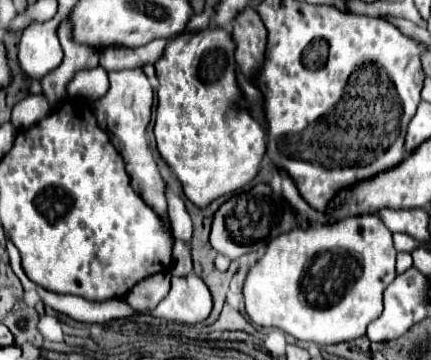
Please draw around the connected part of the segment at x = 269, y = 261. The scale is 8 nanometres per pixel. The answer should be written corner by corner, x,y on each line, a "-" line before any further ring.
364,214
364,216
352,216
344,218
336,224
326,224
326,226
310,226
310,228
296,228
294,232
286,232
282,236
276,236
268,248
266,254
250,268
248,278
244,282
244,298
246,298
246,314
248,318
264,328
280,328
284,332
290,332
292,336
298,336
300,340
310,340
318,344
338,344
338,342
348,342
356,340
366,334
366,326
376,320
382,312
382,292
384,288
394,280
396,276
396,248
392,244
392,232
382,224
382,220
376,214

